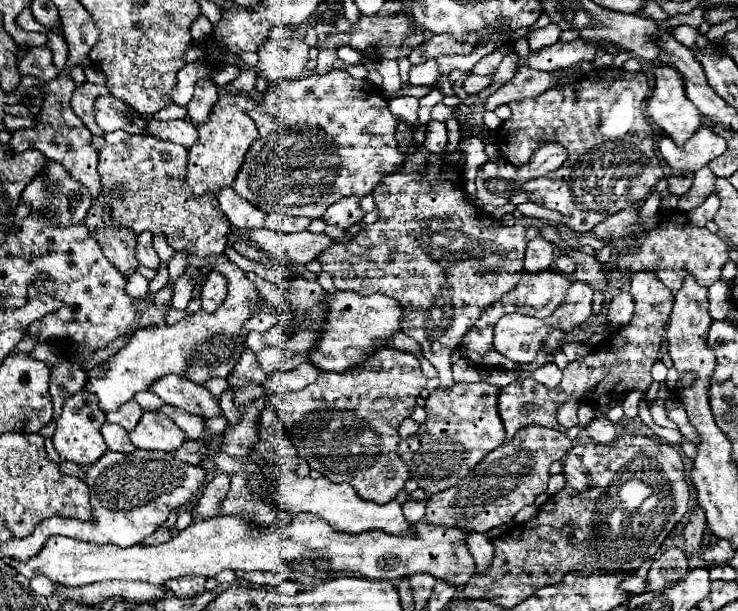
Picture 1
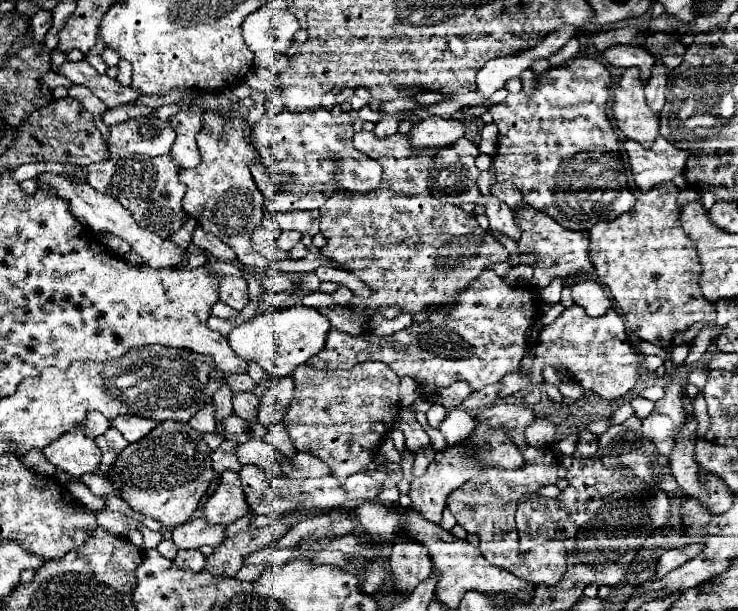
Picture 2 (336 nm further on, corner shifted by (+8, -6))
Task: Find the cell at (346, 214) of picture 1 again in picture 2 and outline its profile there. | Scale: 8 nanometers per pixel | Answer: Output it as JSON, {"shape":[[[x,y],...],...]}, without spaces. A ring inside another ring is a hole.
{"shape":[[[278,211],[272,217],[280,229],[294,229],[302,235],[316,235],[320,231],[318,211]]]}

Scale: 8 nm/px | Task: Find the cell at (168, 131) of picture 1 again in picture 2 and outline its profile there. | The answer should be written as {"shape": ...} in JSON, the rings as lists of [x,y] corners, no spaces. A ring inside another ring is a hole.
{"shape":[[[170,155],[128,157],[124,163],[116,163],[112,177],[112,197],[120,201],[120,205],[124,205],[132,217],[144,225],[144,229],[152,229],[152,233],[156,231],[156,235],[162,239],[170,239],[170,235],[176,233],[184,223],[186,213],[180,207],[184,193],[186,189],[178,179],[178,169]]]}

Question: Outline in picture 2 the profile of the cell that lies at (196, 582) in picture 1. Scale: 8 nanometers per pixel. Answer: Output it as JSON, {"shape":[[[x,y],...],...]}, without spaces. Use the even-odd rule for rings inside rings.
{"shape":[[[180,549],[174,563],[188,571],[200,571],[206,565],[206,557],[198,549]]]}

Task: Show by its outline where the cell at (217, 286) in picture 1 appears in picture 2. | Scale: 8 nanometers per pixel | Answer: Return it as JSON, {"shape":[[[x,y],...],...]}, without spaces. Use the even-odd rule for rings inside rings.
{"shape":[[[222,277],[220,279],[220,301],[234,309],[242,309],[248,303],[248,285],[242,277]]]}

